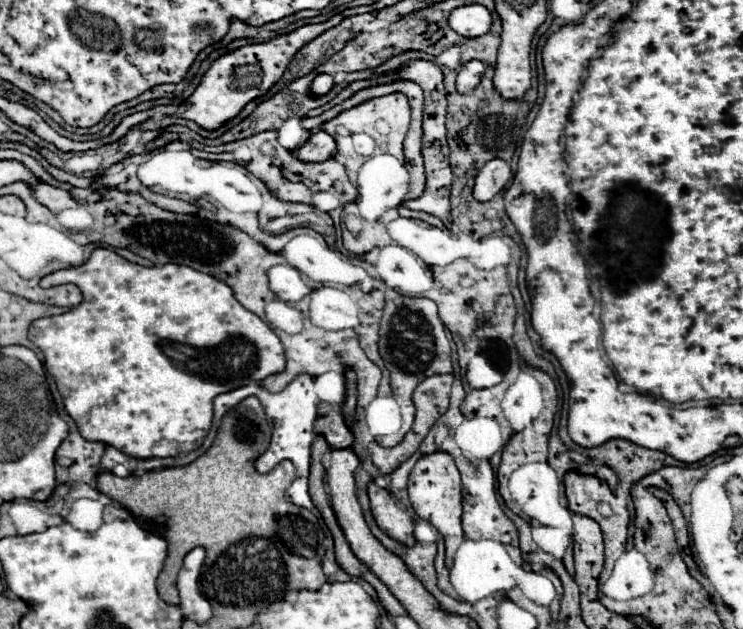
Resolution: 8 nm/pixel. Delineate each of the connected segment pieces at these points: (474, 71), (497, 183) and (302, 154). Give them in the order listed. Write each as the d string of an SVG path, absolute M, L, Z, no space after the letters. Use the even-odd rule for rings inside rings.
M471 60L471 62L463 64L463 66L459 66L459 72L457 72L457 92L459 94L471 92L479 84L483 72L485 72L485 66L479 60Z
M505 160L487 162L475 178L473 198L479 202L489 202L495 194L505 190L505 186L509 184L511 178L513 178L513 172Z
M323 130L313 132L311 138L297 150L297 158L303 162L323 162L329 160L333 154L335 154L335 140Z

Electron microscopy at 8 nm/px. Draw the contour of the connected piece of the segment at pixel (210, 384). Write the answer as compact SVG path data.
M95 248L91 252L91 258L85 264L81 264L77 268L53 272L45 278L47 280L63 280L63 284L71 283L79 286L83 292L83 302L77 308L73 308L61 316L35 320L35 324L31 324L31 328L29 328L29 340L33 344L37 344L37 348L41 348L41 352L45 356L45 368L55 378L57 388L63 396L65 410L75 420L75 424L79 426L79 432L83 432L83 438L85 440L99 440L103 444L111 444L113 448L127 452L127 456L139 456L139 460L145 460L147 456L171 458L171 456L179 456L181 452L191 452L191 450L199 448L201 442L205 440L209 428L211 428L213 398L215 396L219 396L223 392L231 392L231 390L241 388L245 384L261 384L267 376L279 374L285 368L285 354L283 354L283 346L281 346L277 334L257 314L243 308L235 300L231 288L225 282L219 282L219 280L211 278L209 274L197 272L189 266L165 264L165 266L145 268L145 266L127 262L125 258L121 258L119 254L115 254L109 248Z

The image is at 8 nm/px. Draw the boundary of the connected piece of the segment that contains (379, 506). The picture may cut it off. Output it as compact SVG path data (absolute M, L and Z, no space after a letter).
M373 482L369 484L371 512L379 528L389 534L393 540L399 540L405 546L413 546L417 540L413 536L413 518L391 498L385 490L379 490Z

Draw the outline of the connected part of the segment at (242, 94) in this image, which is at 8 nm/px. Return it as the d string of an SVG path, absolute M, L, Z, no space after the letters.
M337 14L327 22L321 24L309 24L309 26L301 26L289 34L277 36L269 42L263 44L249 44L243 46L235 52L229 52L225 56L221 56L219 60L215 60L211 64L211 68L207 70L207 74L203 76L201 84L197 86L197 90L179 106L169 106L169 114L171 116L181 116L185 120L193 120L195 124L199 124L205 130L217 130L223 124L227 124L229 120L233 120L247 102L265 96L271 86L275 82L281 80L285 68L289 66L289 60L313 38L317 38L319 34L323 34L325 30L337 26L341 20L345 18L345 14Z

